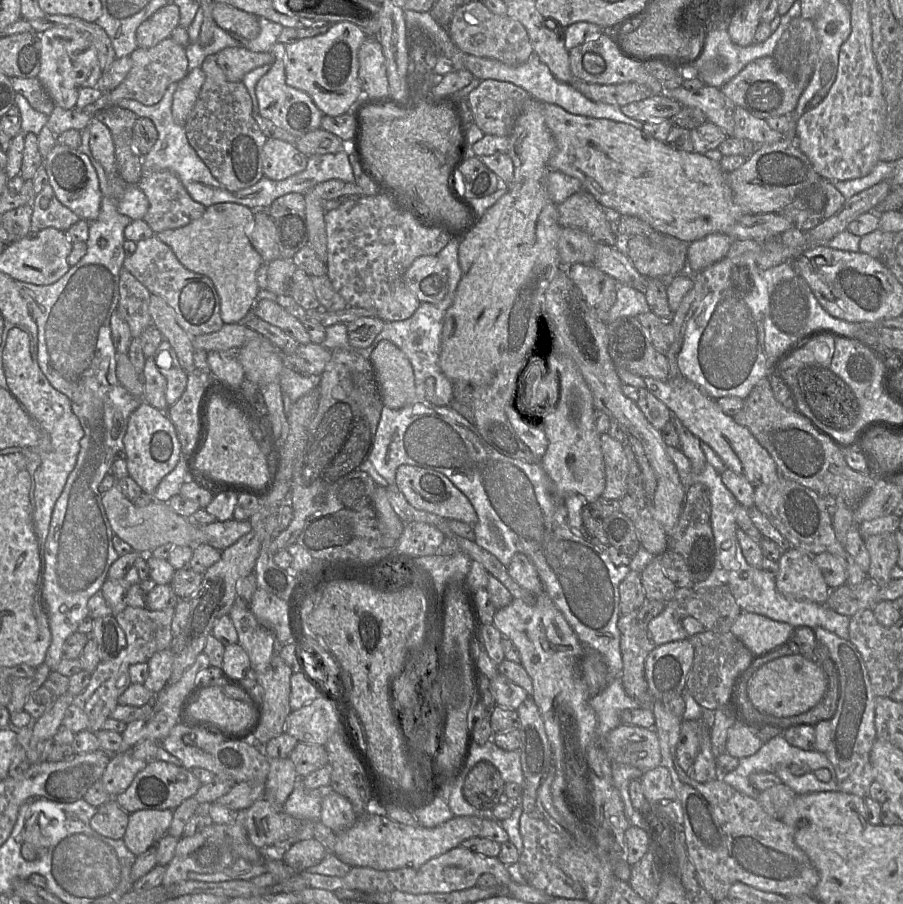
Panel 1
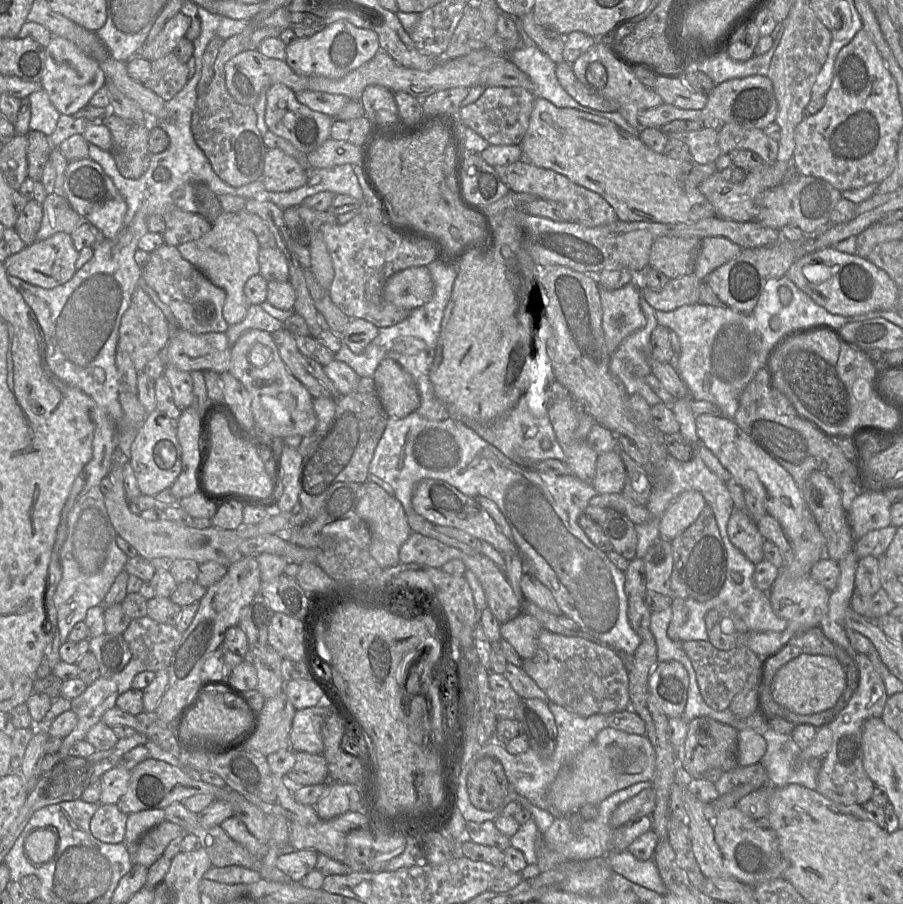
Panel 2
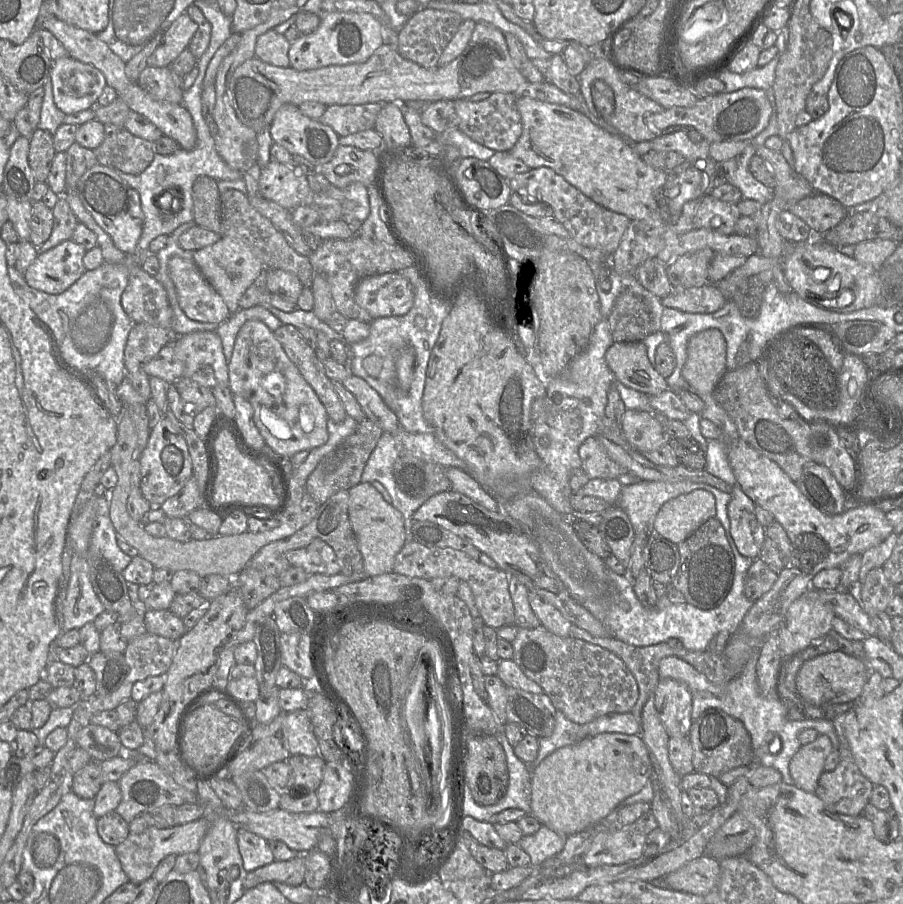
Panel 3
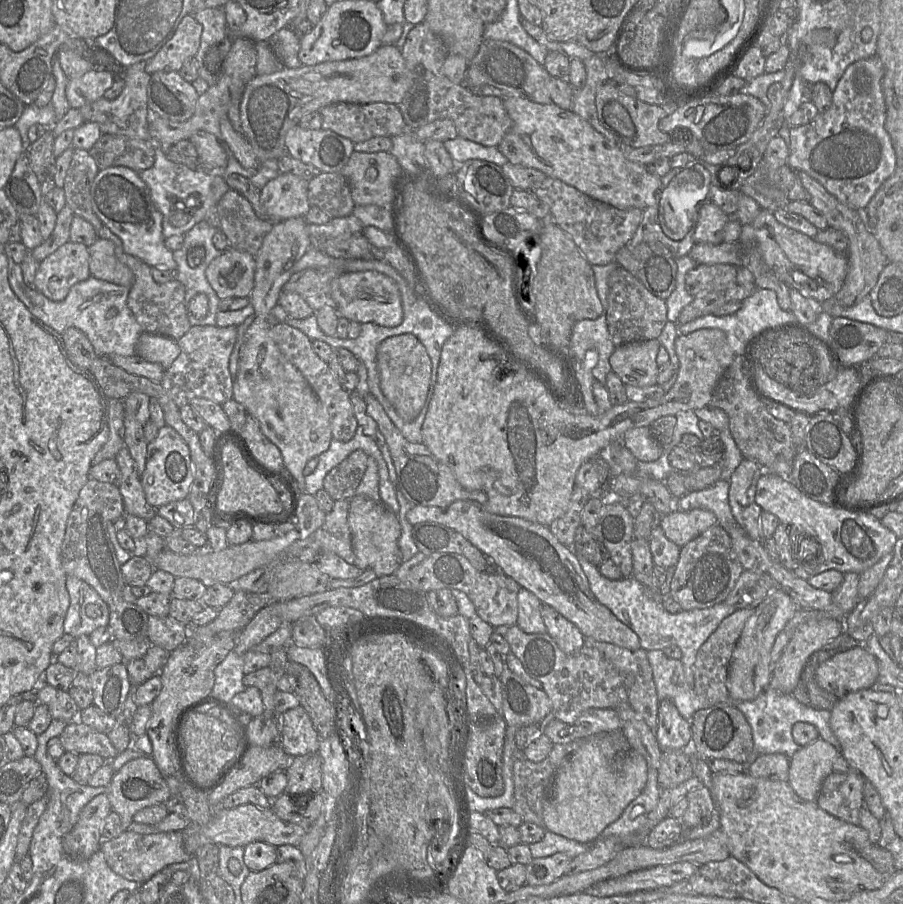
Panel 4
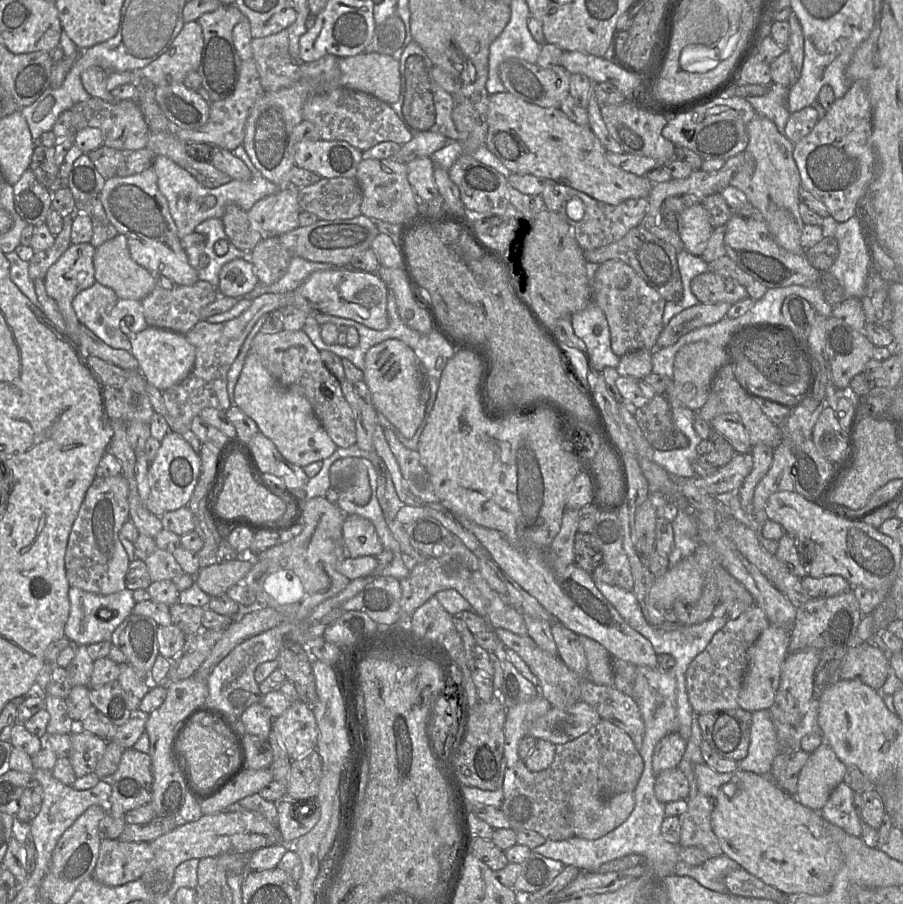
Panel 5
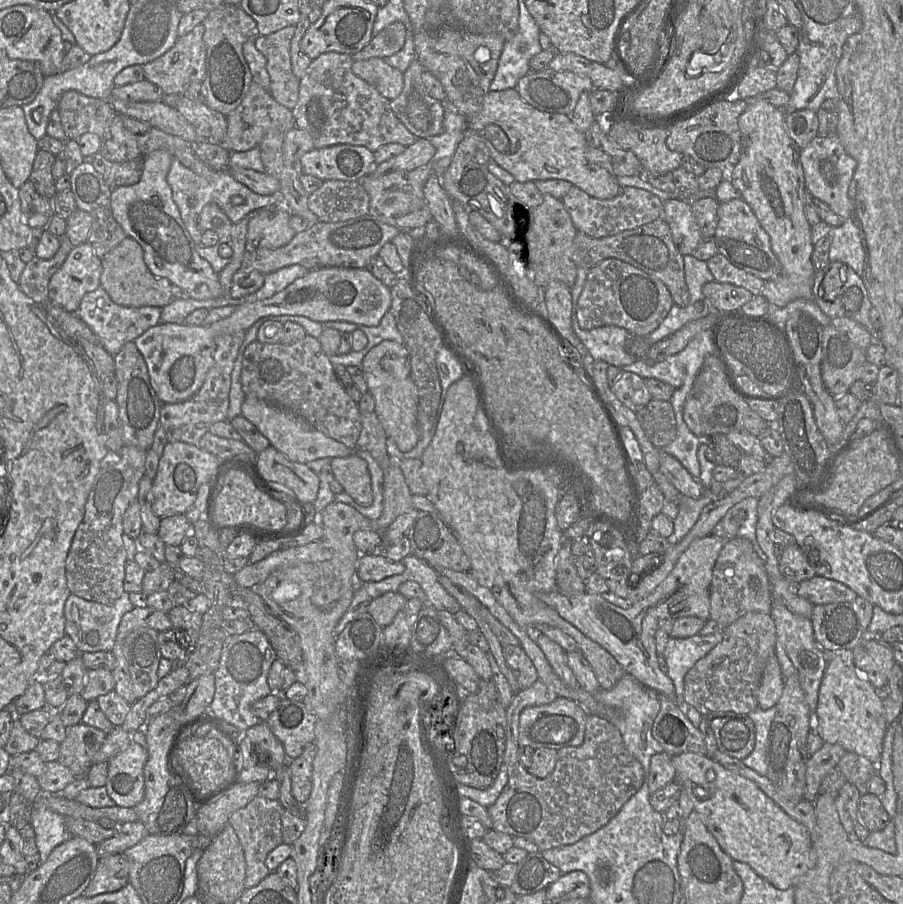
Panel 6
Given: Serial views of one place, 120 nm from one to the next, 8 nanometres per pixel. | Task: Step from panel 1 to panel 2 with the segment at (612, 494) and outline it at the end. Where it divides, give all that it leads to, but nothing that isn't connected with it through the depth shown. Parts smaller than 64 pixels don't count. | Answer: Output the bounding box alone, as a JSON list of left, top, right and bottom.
[591,444,626,494]

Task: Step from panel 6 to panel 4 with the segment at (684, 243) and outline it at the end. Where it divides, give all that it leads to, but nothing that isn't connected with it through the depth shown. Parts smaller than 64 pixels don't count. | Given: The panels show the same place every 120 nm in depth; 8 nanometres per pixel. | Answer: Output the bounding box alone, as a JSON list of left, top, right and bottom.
[694,201,729,245]

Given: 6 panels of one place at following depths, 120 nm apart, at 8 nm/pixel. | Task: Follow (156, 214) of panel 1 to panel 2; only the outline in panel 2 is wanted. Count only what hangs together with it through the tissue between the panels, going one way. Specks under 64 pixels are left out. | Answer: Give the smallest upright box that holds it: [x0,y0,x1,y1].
[163,207,212,246]

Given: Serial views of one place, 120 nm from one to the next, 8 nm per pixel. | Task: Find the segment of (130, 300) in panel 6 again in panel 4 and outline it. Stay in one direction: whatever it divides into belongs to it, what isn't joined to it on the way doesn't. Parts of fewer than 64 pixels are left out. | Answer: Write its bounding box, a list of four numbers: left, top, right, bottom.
[88,238,134,286]

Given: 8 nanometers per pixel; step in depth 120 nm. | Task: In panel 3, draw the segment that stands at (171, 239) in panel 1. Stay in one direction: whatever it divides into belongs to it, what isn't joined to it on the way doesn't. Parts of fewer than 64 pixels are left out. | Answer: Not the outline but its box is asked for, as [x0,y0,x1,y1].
[193,237,263,314]

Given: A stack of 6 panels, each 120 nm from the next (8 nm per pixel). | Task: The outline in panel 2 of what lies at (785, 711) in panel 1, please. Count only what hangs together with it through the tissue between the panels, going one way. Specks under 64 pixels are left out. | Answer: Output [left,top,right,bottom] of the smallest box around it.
[771,654,846,714]

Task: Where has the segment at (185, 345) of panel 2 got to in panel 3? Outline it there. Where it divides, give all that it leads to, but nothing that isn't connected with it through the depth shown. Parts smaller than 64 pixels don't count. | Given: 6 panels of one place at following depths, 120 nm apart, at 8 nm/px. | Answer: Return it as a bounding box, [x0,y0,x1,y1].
[143,341,184,384]

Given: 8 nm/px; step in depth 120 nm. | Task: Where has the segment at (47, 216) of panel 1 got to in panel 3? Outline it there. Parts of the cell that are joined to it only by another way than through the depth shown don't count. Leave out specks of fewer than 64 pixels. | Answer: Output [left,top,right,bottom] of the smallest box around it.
[39,195,77,252]

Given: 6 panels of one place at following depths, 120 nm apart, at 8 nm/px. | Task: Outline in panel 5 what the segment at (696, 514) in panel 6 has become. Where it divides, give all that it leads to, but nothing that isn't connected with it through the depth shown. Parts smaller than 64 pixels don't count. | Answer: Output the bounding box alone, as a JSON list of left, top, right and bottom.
[668,508,698,568]

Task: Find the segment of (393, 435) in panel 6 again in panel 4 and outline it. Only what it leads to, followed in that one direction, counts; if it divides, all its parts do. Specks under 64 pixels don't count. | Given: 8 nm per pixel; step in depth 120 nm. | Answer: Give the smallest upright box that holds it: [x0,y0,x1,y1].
[377,334,432,422]

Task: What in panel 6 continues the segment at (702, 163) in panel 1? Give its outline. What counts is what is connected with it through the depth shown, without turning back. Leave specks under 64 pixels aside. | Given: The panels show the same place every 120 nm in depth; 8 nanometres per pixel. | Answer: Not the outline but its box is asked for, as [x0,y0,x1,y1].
[469,88,622,199]

